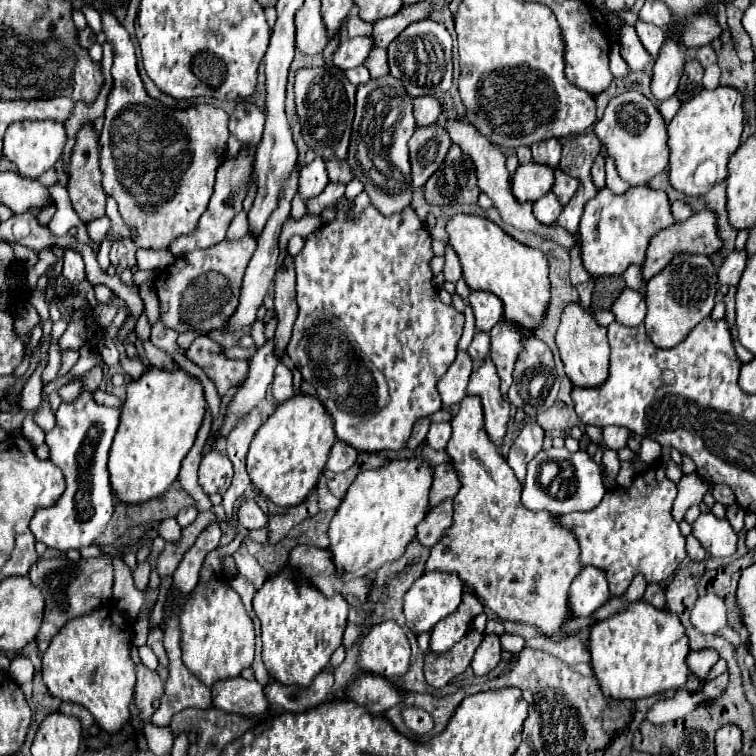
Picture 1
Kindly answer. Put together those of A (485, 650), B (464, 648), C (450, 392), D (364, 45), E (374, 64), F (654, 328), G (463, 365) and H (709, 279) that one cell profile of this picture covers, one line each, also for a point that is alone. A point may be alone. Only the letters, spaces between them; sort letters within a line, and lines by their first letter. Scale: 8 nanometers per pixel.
A
B
C G
D
E
F H

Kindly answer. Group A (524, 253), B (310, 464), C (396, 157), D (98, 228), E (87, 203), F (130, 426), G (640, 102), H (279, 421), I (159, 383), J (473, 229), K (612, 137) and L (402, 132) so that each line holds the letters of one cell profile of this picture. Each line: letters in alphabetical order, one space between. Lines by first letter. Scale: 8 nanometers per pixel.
A J
B H
C L
D
E
F I
G K

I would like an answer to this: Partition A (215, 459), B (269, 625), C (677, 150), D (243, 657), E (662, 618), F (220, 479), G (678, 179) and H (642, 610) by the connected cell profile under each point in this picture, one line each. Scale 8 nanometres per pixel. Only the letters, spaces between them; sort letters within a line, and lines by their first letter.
A F
B
C G
D
E H

